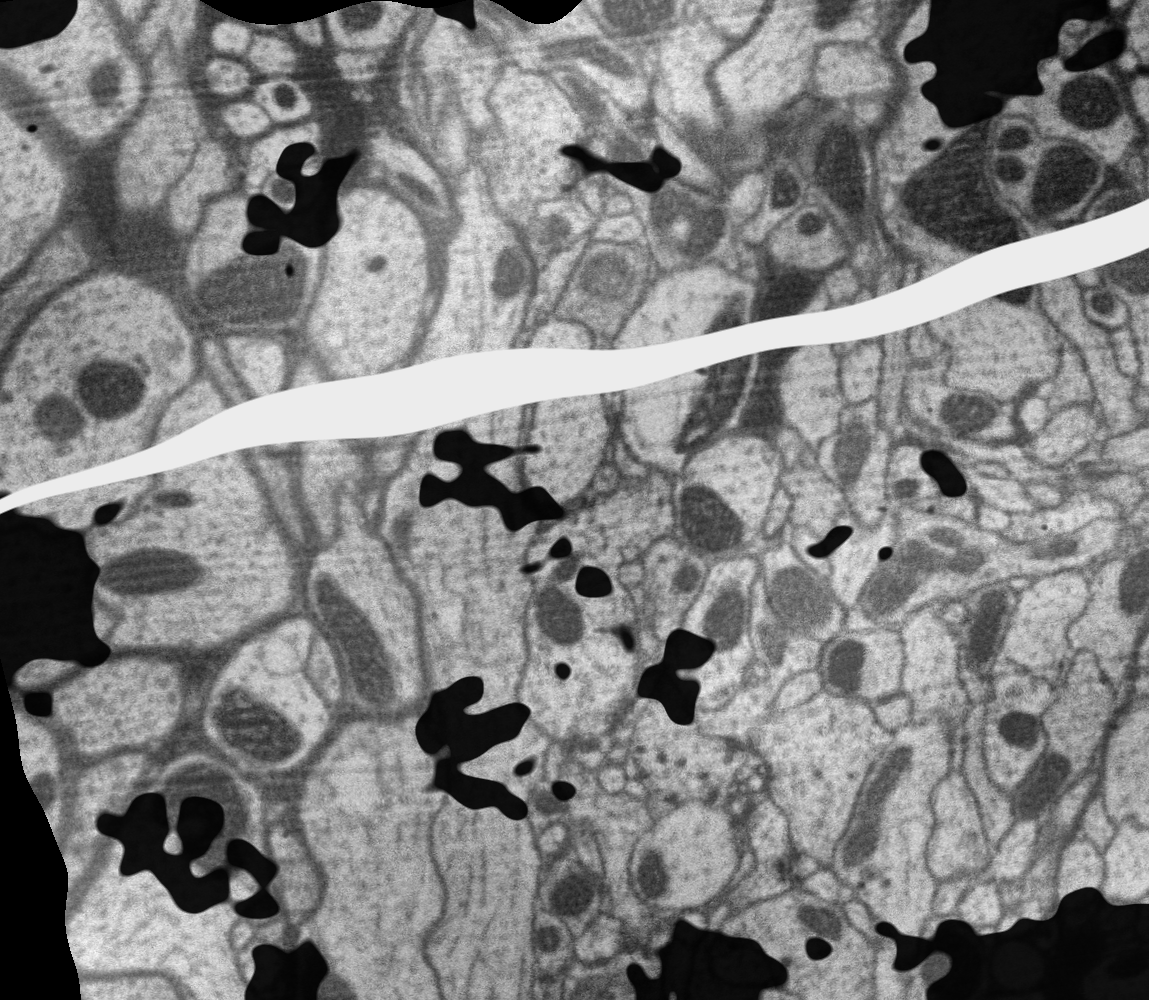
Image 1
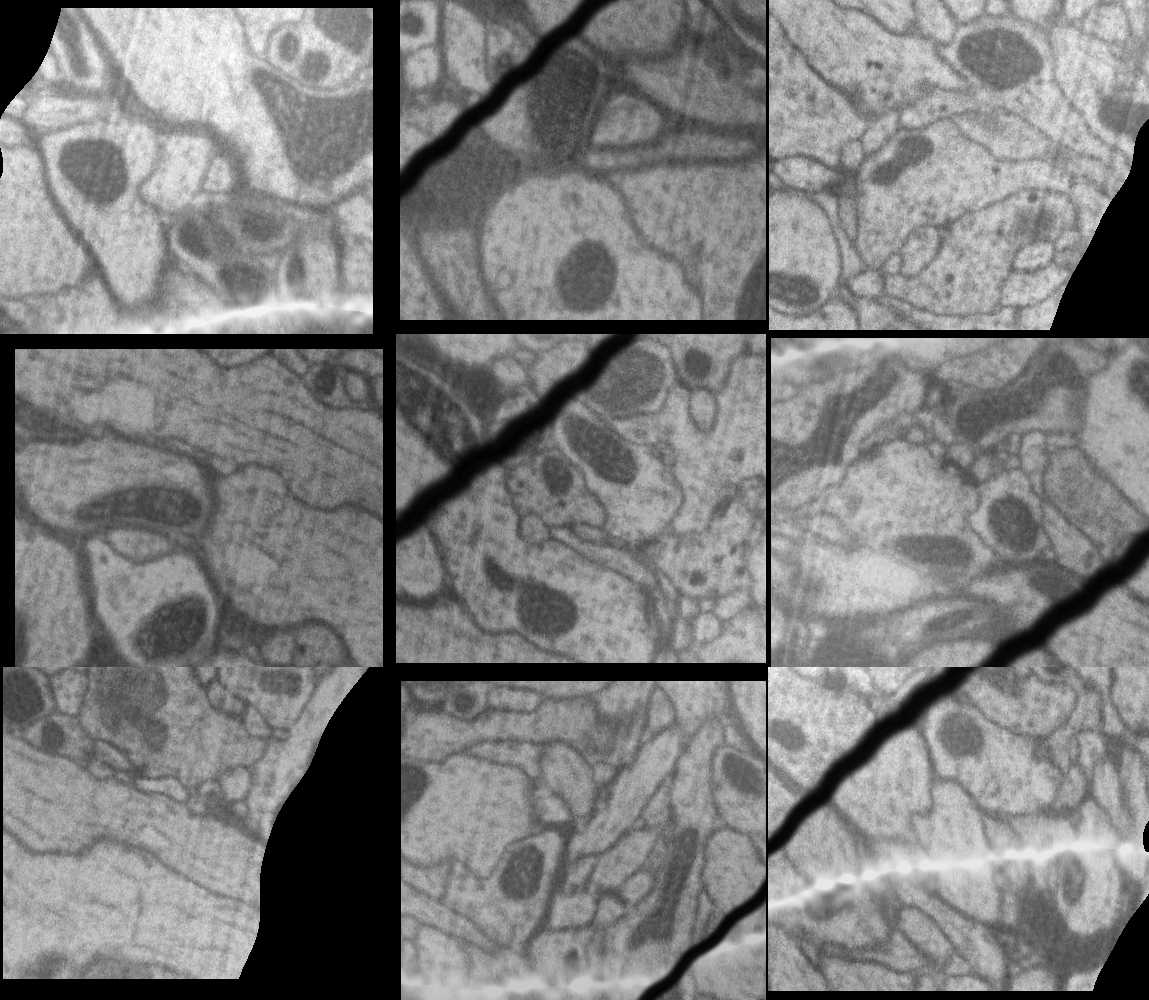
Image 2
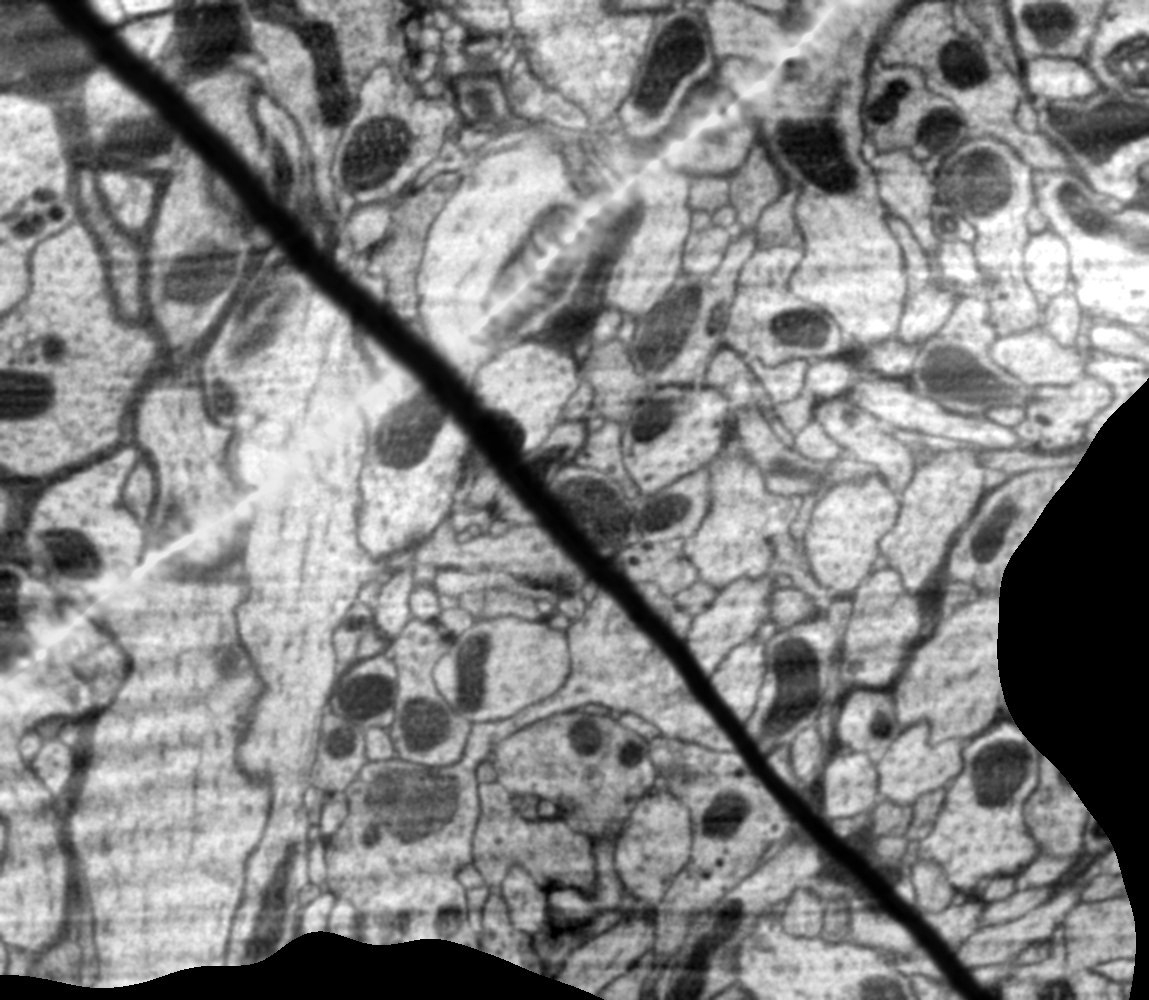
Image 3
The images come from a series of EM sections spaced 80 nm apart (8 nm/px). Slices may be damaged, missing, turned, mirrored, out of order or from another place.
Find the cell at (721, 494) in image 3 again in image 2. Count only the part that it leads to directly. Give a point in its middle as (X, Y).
(730, 963)

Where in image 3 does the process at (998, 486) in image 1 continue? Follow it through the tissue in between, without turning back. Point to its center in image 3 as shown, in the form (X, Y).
(856, 430)

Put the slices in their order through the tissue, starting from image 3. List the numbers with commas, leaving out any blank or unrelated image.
3, 2, 1

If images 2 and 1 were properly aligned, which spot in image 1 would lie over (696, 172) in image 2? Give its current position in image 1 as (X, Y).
(255, 479)

